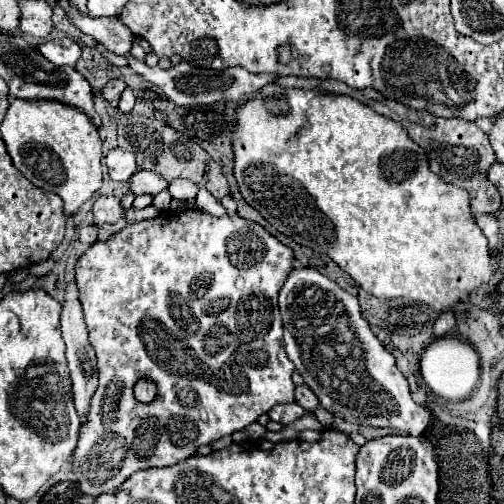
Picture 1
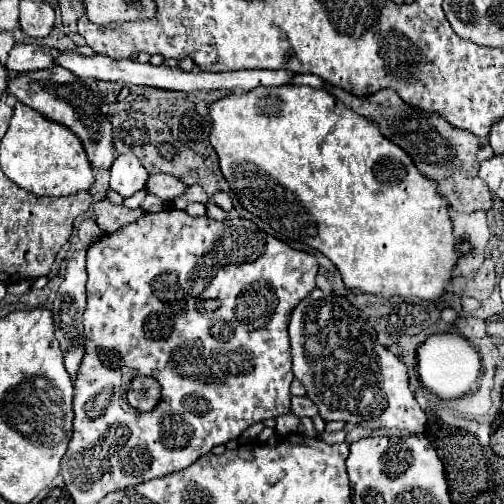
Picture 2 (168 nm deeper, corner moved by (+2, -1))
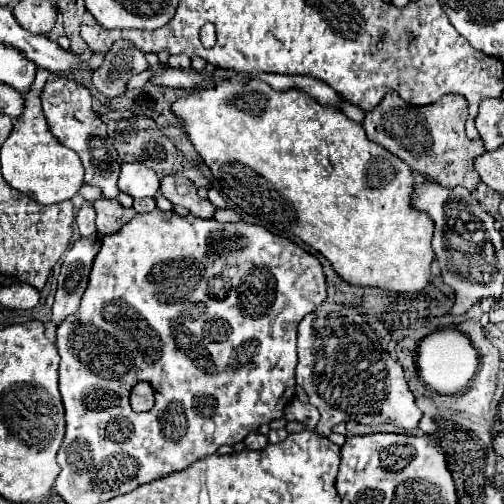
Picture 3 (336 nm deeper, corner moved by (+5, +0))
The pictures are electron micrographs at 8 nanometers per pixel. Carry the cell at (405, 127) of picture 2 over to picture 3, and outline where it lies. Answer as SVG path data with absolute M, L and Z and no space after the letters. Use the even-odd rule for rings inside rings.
M391 91L377 109L365 115L363 127L371 141L397 155L419 175L429 177L441 185L461 185L473 191L479 183L479 173L475 171L473 161L485 153L485 147L481 139L469 139L465 135L465 119L467 101L461 95L445 95L431 105L413 107L405 103L395 91Z

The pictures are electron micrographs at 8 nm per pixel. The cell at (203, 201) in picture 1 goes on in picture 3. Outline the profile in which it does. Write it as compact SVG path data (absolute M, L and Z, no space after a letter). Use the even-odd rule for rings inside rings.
M217 209L213 219L219 221L219 223L235 223L235 221L241 221L239 215L233 209Z

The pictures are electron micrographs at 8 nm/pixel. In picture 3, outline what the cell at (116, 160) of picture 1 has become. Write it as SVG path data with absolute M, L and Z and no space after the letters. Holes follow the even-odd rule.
M123 163L121 165L121 177L119 177L119 189L133 199L143 197L157 197L159 193L159 177L153 173L153 169L141 165L141 163Z

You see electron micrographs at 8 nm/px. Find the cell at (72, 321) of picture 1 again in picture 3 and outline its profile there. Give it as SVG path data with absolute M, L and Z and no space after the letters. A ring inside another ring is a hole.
M99 233L79 237L67 251L65 261L61 265L53 303L53 325L59 325L67 315L77 311L79 301L87 289L93 261L101 249L101 239L103 237Z

